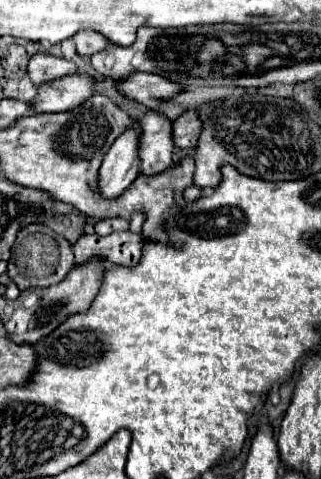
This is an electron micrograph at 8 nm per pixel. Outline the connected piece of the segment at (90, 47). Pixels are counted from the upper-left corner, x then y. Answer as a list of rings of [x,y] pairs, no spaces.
[[[83,30],[83,32],[77,32],[73,36],[75,40],[75,46],[77,46],[77,52],[81,56],[93,56],[97,52],[103,52],[107,50],[109,46],[109,40],[97,32],[91,32],[91,30]]]

